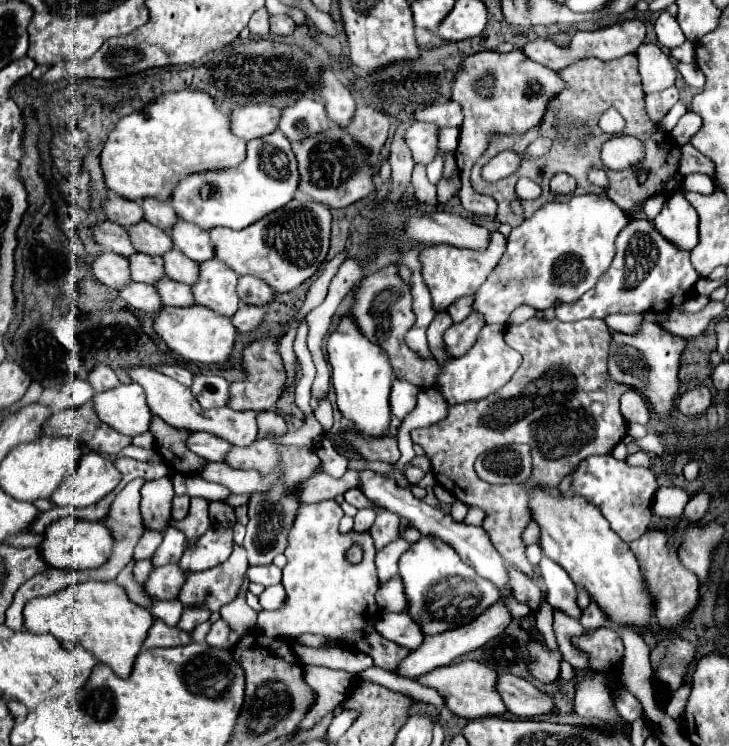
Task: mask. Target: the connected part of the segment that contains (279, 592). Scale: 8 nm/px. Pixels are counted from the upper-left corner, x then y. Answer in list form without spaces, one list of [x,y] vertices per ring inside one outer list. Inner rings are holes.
[[[276,584],[276,586],[268,586],[268,588],[260,594],[260,604],[262,604],[264,610],[278,610],[278,608],[282,606],[284,598],[286,598],[284,588],[282,588],[280,584]]]

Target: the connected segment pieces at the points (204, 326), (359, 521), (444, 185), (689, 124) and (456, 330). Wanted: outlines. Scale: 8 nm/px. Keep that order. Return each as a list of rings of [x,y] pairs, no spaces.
[[[200,304],[188,308],[162,308],[160,314],[154,316],[154,330],[162,336],[162,340],[186,360],[202,362],[202,364],[224,364],[232,356],[232,348],[236,342],[236,328],[228,316],[220,316],[210,308]]]
[[[364,508],[358,510],[354,516],[354,532],[366,532],[372,526],[376,518],[376,510],[374,508]]]
[[[442,180],[442,182],[436,186],[436,190],[438,190],[438,200],[440,200],[440,202],[448,202],[448,200],[456,194],[456,182],[452,182],[452,180]]]
[[[688,110],[688,112],[678,120],[678,124],[676,124],[676,128],[670,132],[670,136],[672,136],[680,146],[684,146],[684,144],[688,144],[688,140],[692,138],[692,134],[696,134],[700,128],[702,128],[702,118],[700,118],[696,112]]]
[[[470,314],[464,322],[460,324],[452,324],[446,334],[444,334],[444,344],[446,344],[446,352],[452,358],[460,358],[466,354],[468,348],[474,346],[476,338],[478,338],[478,314]]]

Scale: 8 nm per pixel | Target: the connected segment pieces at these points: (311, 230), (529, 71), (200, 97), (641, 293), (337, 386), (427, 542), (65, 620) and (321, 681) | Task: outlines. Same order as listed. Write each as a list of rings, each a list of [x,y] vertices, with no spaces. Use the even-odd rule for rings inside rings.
[[[288,204],[238,232],[230,228],[214,228],[210,230],[210,240],[214,242],[216,258],[234,272],[258,276],[276,292],[292,292],[312,278],[326,260],[330,246],[330,222],[332,214],[324,204],[302,208],[292,208]]]
[[[519,49],[506,54],[484,50],[464,60],[464,70],[456,76],[454,86],[452,86],[452,100],[456,100],[464,112],[464,122],[460,128],[460,142],[456,148],[456,162],[458,162],[460,178],[462,178],[460,202],[466,210],[474,214],[496,216],[496,210],[498,210],[496,200],[492,196],[474,192],[470,184],[472,166],[486,152],[492,136],[516,136],[516,134],[528,132],[530,128],[536,128],[546,114],[548,102],[556,98],[562,90],[564,90],[564,80],[560,80],[558,72],[544,68],[542,64],[536,64],[534,60],[528,60]],[[484,72],[494,74],[494,92],[492,92],[494,98],[492,100],[480,98],[474,90],[476,80],[480,80]]]
[[[168,92],[148,108],[124,116],[110,132],[100,164],[106,186],[126,200],[170,200],[176,184],[190,174],[232,168],[246,156],[246,142],[230,132],[230,116],[222,114],[206,92]]]
[[[632,218],[630,224],[620,232],[616,246],[618,252],[612,260],[612,266],[604,272],[600,282],[576,304],[556,308],[558,320],[576,322],[584,318],[606,318],[610,314],[666,312],[692,296],[698,272],[692,268],[690,254],[666,242],[650,220]]]
[[[350,310],[340,314],[336,328],[328,334],[326,350],[332,366],[332,384],[342,414],[354,422],[362,434],[384,436],[390,426],[390,386],[394,382],[388,354],[360,332]]]
[[[422,536],[418,542],[410,544],[400,558],[400,578],[404,584],[404,594],[408,596],[408,614],[412,620],[416,620],[416,624],[420,624],[424,636],[440,634],[448,630],[448,626],[452,628],[470,622],[500,600],[500,592],[492,582],[480,578],[468,564],[464,564],[450,544],[432,536]],[[450,578],[460,578],[462,584],[446,582]]]
[[[84,582],[62,588],[44,598],[34,598],[24,608],[24,626],[34,634],[52,634],[58,640],[80,644],[100,662],[108,664],[118,676],[128,676],[132,664],[142,650],[142,642],[154,618],[144,608],[134,604],[126,590],[116,582]]]
[[[306,666],[306,682],[316,690],[318,702],[314,710],[302,722],[304,728],[312,728],[312,724],[322,718],[326,712],[334,710],[352,690],[352,674],[342,670],[332,670],[324,666]]]

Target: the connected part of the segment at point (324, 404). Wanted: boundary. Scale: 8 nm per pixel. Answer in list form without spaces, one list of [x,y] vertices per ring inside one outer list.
[[[322,400],[322,402],[318,404],[318,408],[314,410],[314,416],[316,416],[316,420],[322,424],[324,432],[328,432],[328,430],[332,428],[332,404],[330,404],[328,400]]]

